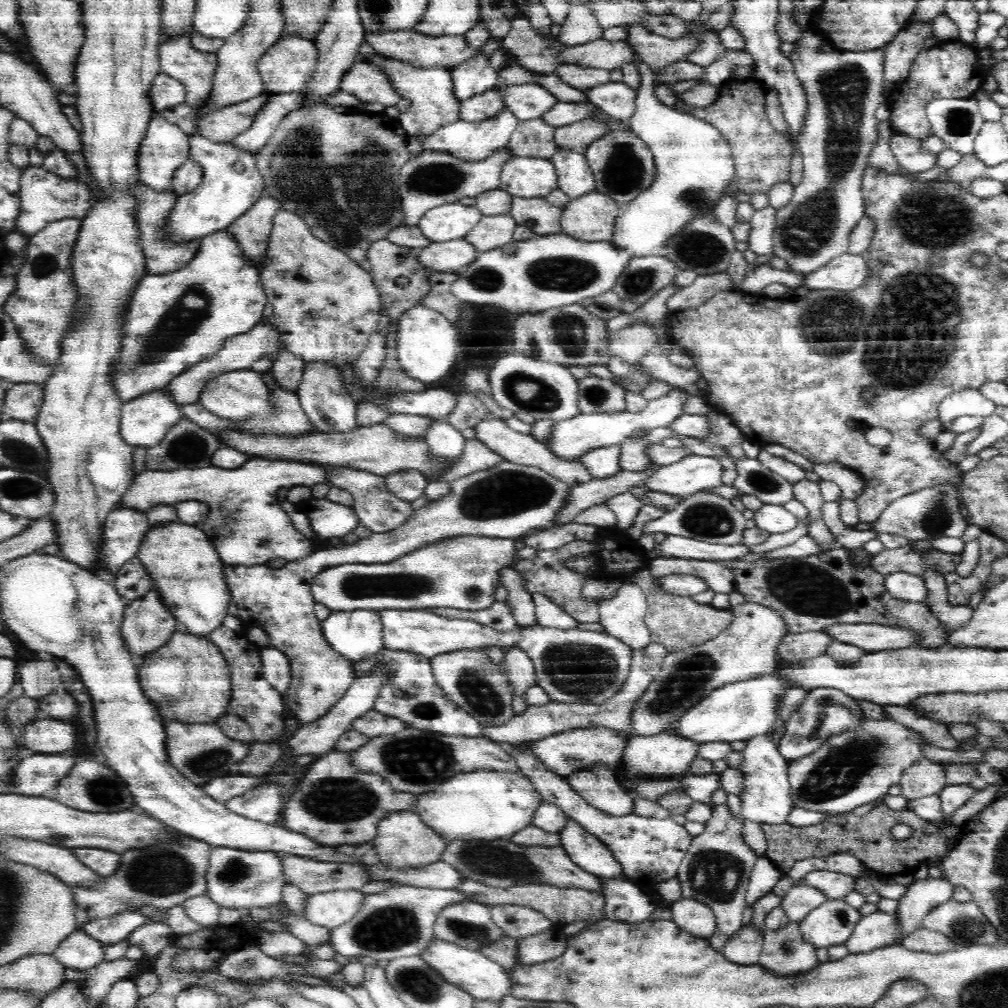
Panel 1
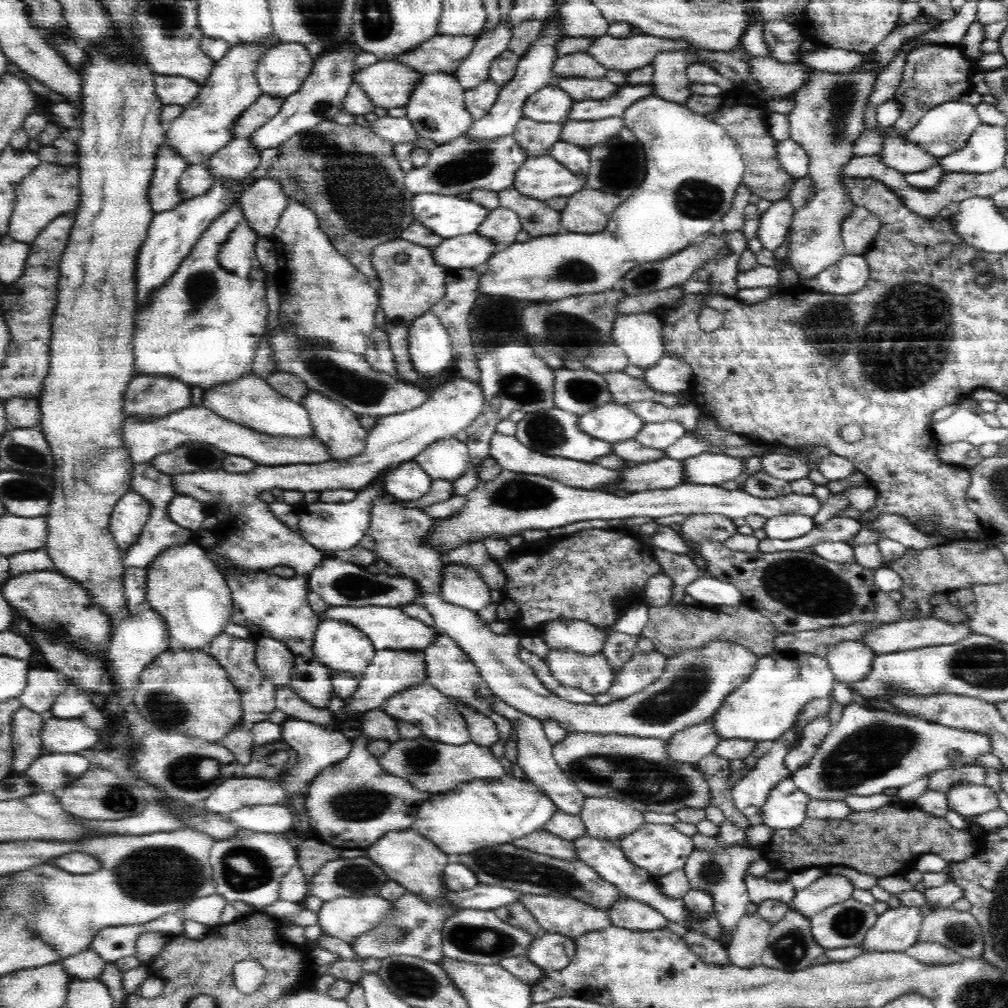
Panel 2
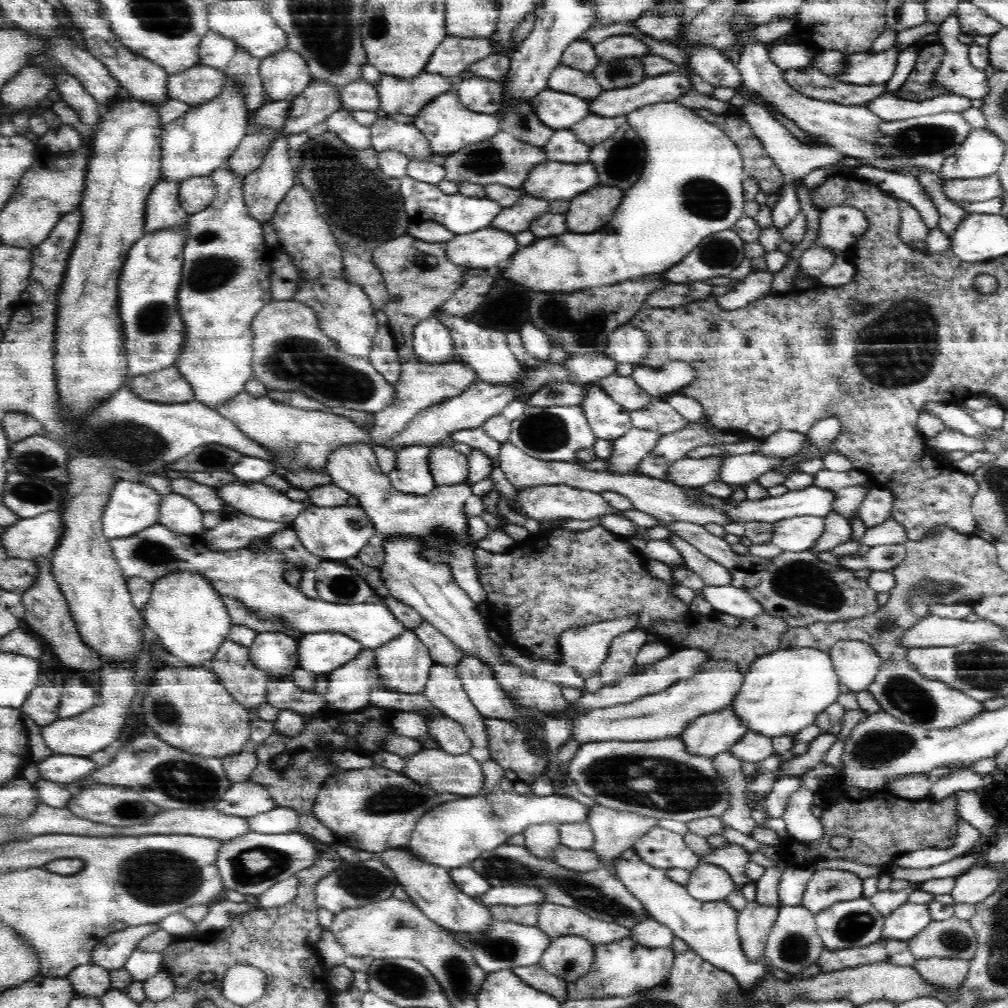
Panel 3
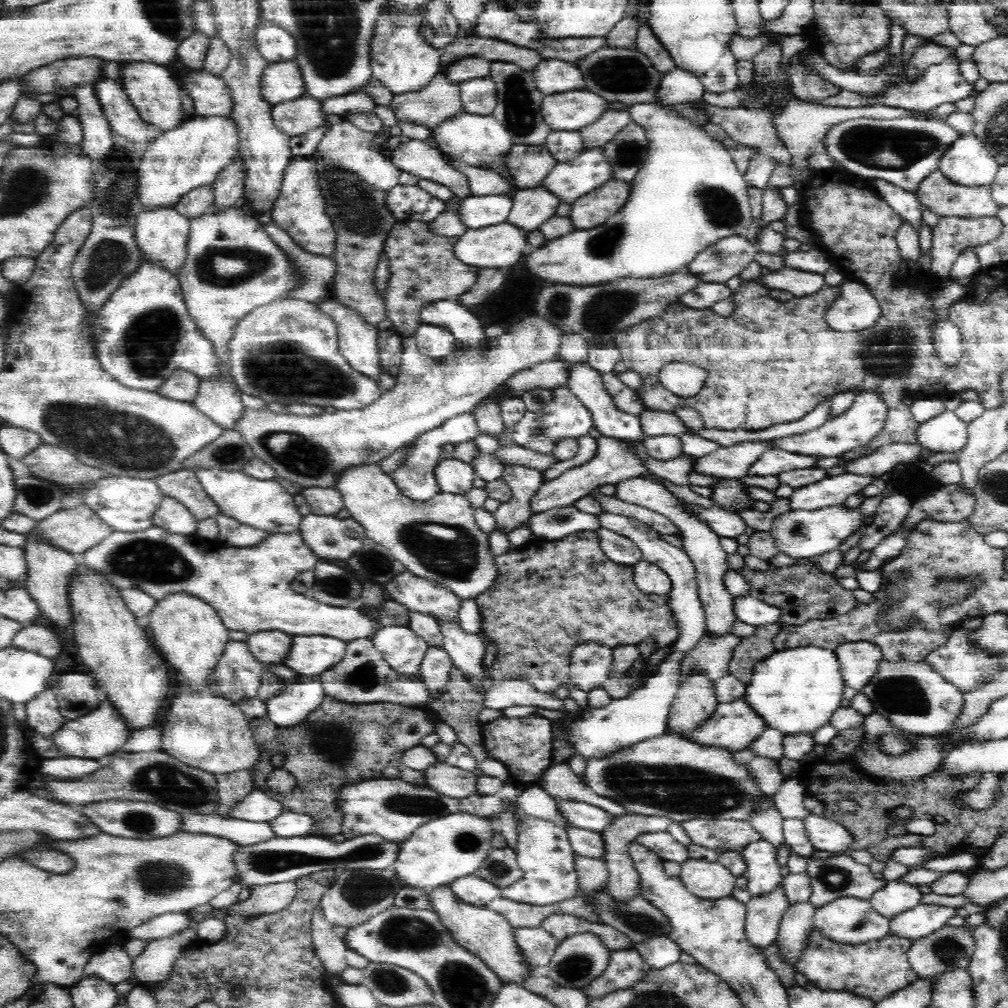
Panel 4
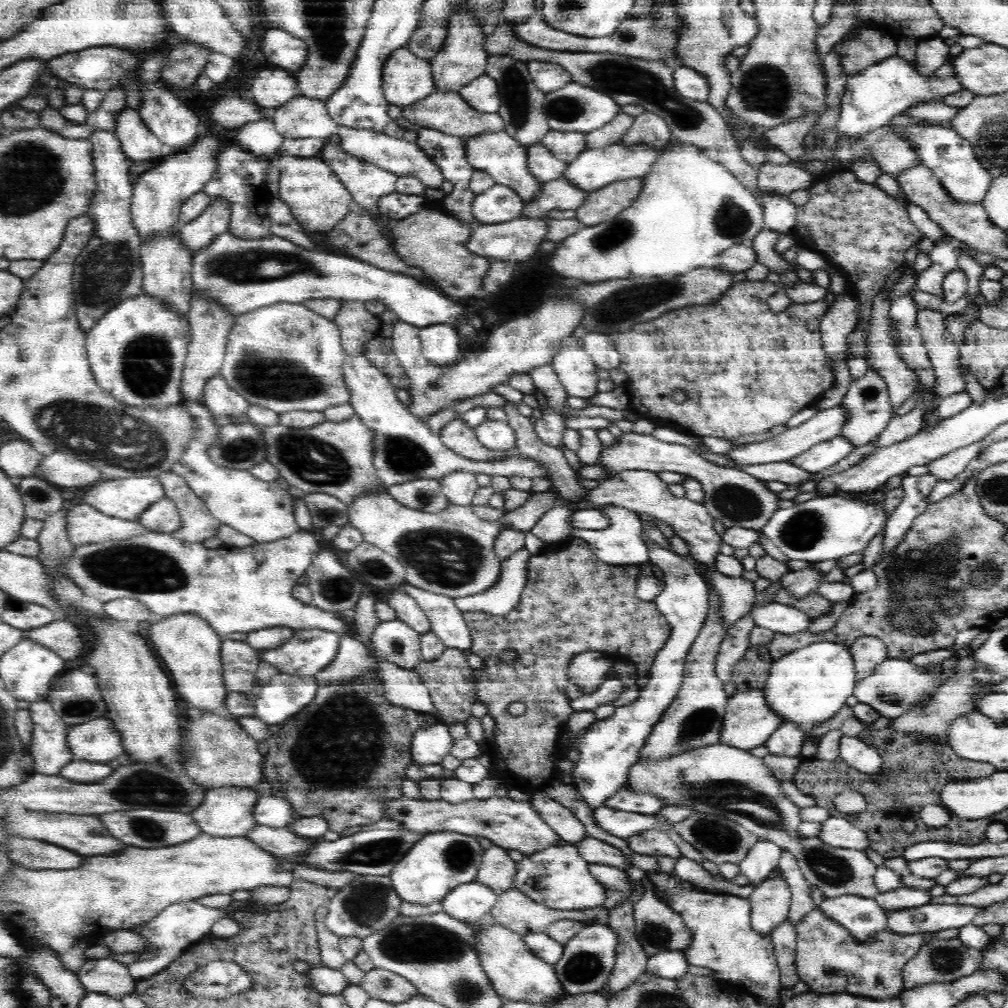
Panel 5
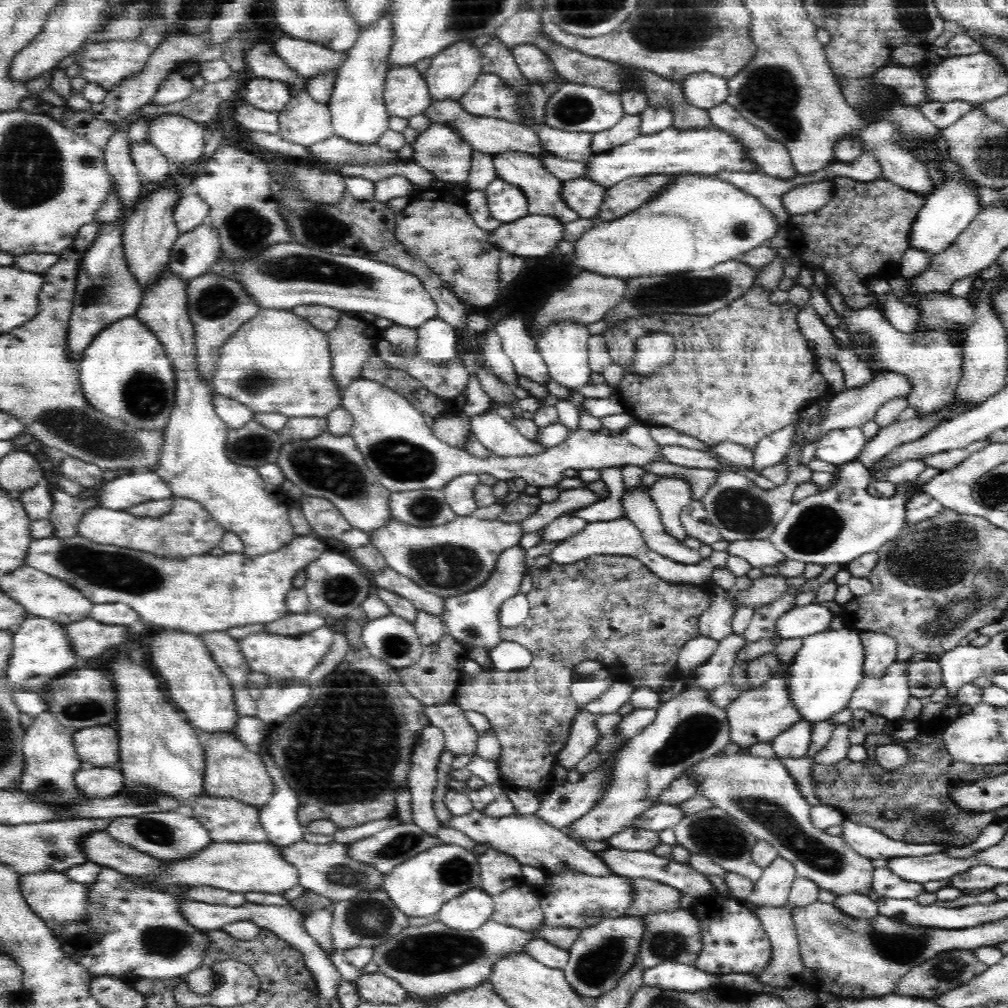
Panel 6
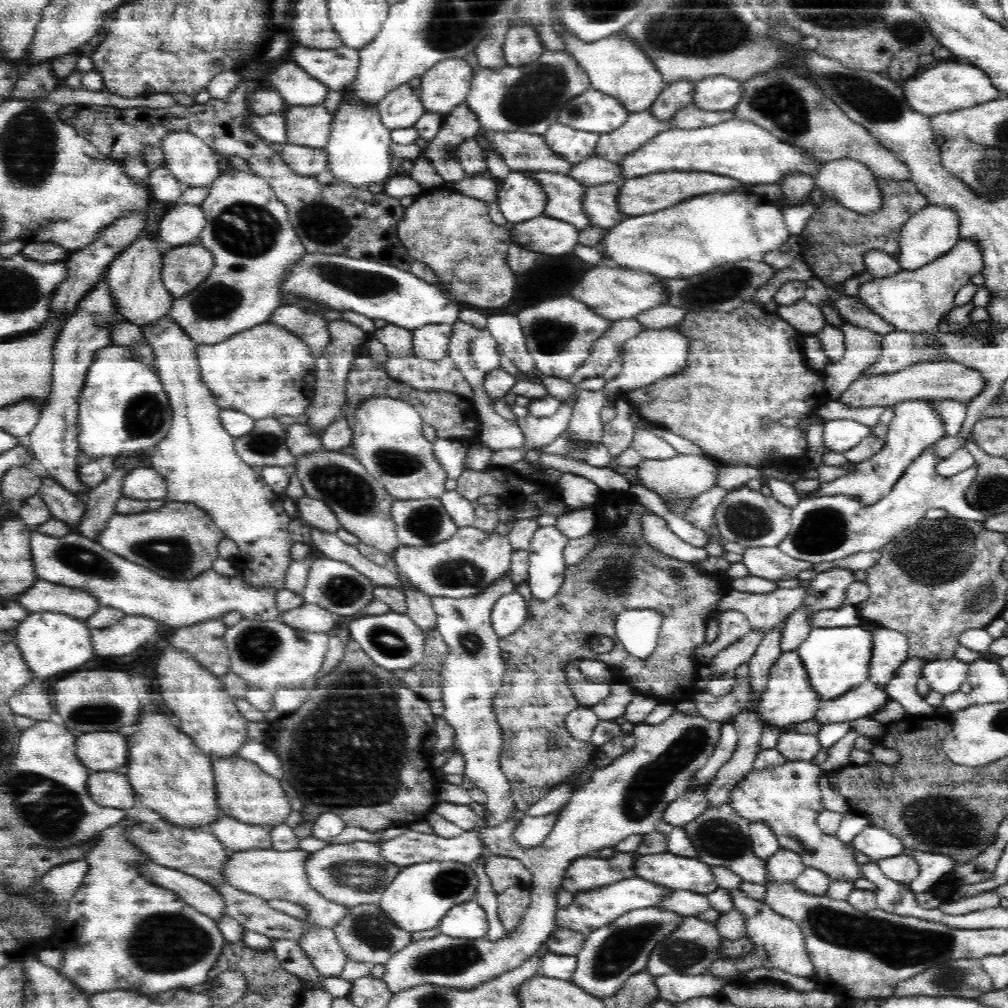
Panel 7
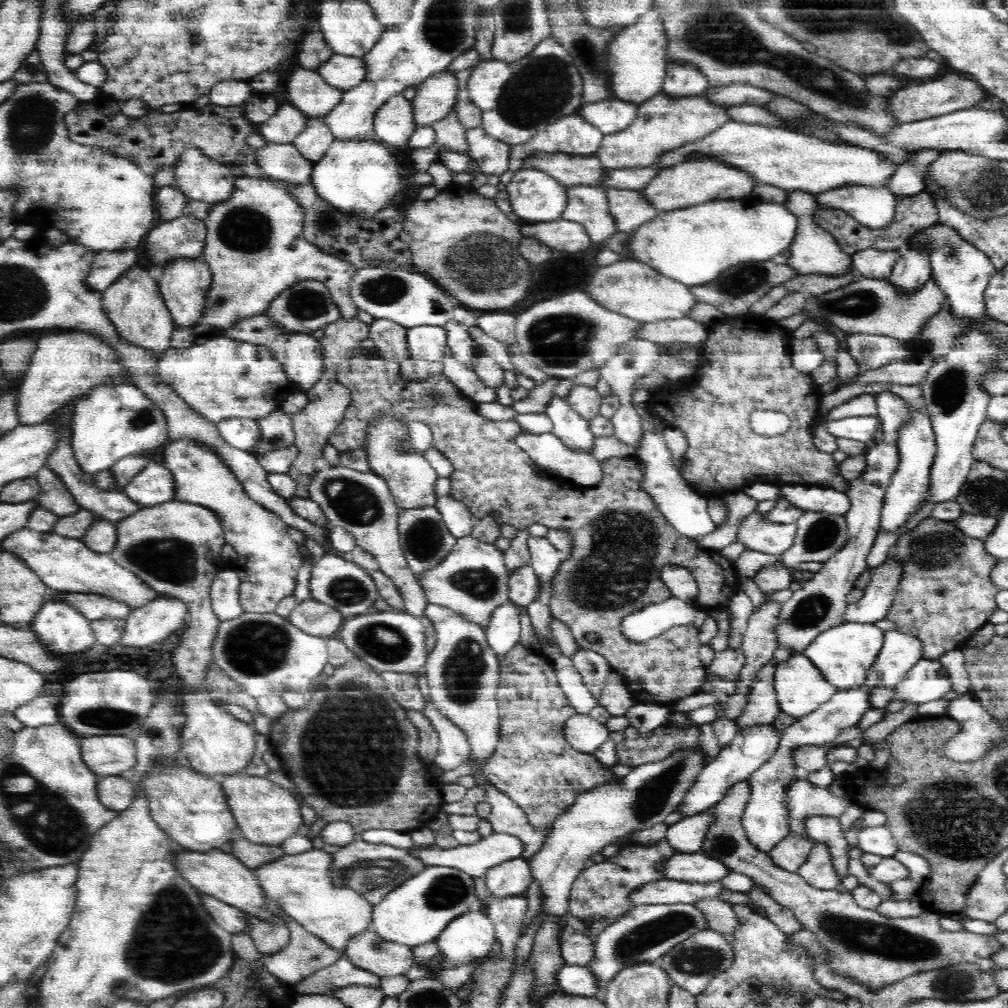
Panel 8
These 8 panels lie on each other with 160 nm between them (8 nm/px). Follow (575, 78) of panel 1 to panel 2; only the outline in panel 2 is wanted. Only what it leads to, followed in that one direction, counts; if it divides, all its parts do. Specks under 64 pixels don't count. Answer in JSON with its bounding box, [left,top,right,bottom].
[552,52,607,78]

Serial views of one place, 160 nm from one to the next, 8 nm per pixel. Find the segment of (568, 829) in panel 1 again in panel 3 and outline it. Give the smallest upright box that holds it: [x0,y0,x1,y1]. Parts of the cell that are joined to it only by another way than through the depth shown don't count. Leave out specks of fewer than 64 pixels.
[613,849,768,990]

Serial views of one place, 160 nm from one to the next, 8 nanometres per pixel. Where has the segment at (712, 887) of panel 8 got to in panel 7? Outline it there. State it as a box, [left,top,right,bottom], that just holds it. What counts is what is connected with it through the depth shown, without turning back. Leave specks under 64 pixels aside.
[555,877,670,935]

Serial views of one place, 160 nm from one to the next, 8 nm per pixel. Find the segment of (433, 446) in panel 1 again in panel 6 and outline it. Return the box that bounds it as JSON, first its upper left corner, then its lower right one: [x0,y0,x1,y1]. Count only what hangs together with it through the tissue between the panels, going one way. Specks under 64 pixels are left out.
[444,473,479,515]

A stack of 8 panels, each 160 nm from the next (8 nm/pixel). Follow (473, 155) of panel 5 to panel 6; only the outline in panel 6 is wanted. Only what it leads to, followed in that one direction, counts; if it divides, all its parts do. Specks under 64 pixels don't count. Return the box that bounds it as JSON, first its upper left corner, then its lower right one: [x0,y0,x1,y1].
[493,150,578,223]

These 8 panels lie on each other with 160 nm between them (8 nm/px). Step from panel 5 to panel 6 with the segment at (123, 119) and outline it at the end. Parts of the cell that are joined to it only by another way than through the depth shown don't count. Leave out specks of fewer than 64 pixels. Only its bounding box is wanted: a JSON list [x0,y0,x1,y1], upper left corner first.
[130,142,172,182]

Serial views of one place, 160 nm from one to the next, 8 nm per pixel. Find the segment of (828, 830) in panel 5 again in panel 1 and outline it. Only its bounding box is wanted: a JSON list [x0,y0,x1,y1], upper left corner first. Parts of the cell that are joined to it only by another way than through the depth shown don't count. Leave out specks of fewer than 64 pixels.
[739,733,794,824]

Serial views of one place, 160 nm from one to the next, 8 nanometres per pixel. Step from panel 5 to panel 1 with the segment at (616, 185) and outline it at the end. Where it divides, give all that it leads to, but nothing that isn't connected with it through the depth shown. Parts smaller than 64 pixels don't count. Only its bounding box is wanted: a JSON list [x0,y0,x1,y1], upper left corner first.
[561,191,620,242]

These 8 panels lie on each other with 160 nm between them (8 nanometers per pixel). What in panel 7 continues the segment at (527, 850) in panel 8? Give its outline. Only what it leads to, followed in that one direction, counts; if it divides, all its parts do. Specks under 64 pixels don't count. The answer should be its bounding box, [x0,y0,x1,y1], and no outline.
[431,572,517,827]

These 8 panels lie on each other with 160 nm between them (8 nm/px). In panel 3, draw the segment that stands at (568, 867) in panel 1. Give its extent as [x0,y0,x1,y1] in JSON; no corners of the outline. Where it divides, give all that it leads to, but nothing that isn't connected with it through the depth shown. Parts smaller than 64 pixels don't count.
[471,842,648,928]

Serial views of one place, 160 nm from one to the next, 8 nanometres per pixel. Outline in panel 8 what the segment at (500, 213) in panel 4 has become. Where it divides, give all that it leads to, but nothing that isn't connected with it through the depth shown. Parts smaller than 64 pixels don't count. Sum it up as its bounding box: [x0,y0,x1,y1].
[503,168,568,222]

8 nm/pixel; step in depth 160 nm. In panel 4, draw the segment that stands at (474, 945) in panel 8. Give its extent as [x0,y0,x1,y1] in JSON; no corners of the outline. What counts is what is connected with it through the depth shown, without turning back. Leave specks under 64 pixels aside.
[450,874,500,906]

